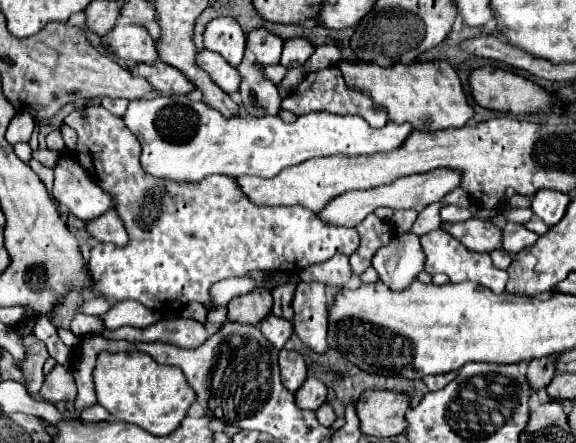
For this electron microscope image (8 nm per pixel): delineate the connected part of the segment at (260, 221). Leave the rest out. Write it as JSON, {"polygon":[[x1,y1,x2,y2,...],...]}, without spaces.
{"polygon":[[86,106,84,110,74,110,66,116,66,124,78,132,78,144,74,150,34,150,32,156,48,166,56,168,60,156,72,156,88,170,88,174,96,180,96,184,112,194,114,208,120,218,130,218,130,242,122,248,116,244,96,244,90,252,88,270,94,278,94,296,102,296,108,300,136,300,144,306,170,314,178,312,190,302,200,302,212,308,210,286,218,280,230,276,246,276,254,270,260,272,298,272,312,264,320,264,330,260,336,252,346,256,353,254,360,238,355,228,326,224,316,212,304,206,256,206,250,202,236,178,216,174,208,176,200,182,172,182,168,178,154,178,146,174,140,166,140,142,138,138,124,126,122,118,110,114,102,106]]}

